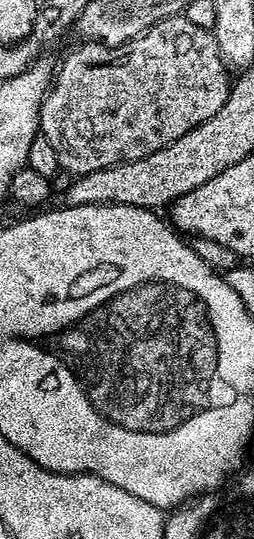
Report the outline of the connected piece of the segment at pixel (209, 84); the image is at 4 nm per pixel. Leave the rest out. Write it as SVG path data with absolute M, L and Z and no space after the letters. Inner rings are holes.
M186 16L163 18L158 24L151 26L145 34L132 39L131 42L125 42L123 46L119 47L113 53L116 55L109 62L96 62L97 43L85 41L80 45L84 46L74 47L65 56L64 63L58 66L48 95L46 95L44 103L40 106L40 134L46 140L50 140L50 145L53 146L54 152L58 155L58 164L61 171L67 172L69 170L69 175L79 176L89 174L90 172L98 172L102 168L117 166L123 162L142 160L146 156L150 156L154 152L166 148L170 144L174 144L174 140L186 136L186 132L198 128L198 124L210 120L210 116L218 113L222 108L222 104L226 104L226 100L228 99L230 89L230 77L228 78L228 73L230 73L230 67L220 54L216 35L206 28L198 28L198 24L190 24L190 20Z

